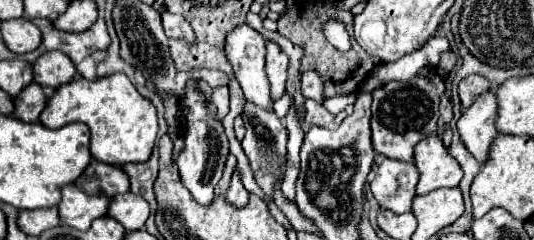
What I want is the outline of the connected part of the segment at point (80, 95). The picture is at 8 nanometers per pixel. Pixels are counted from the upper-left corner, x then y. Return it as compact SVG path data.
M111 74L97 80L75 78L55 90L47 100L39 122L47 128L61 128L69 122L85 122L91 130L91 156L105 164L143 163L151 158L157 138L157 110L145 100L125 74Z

